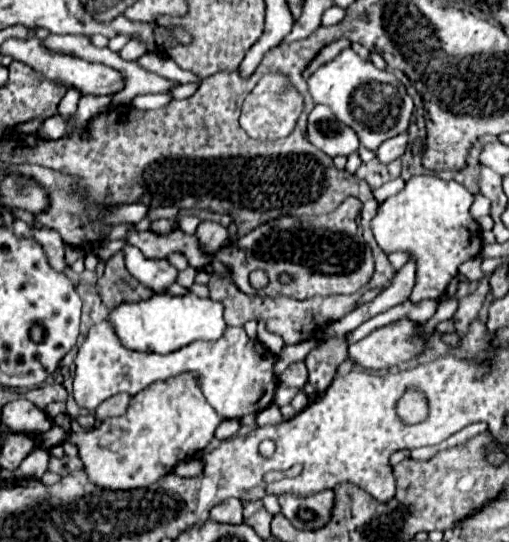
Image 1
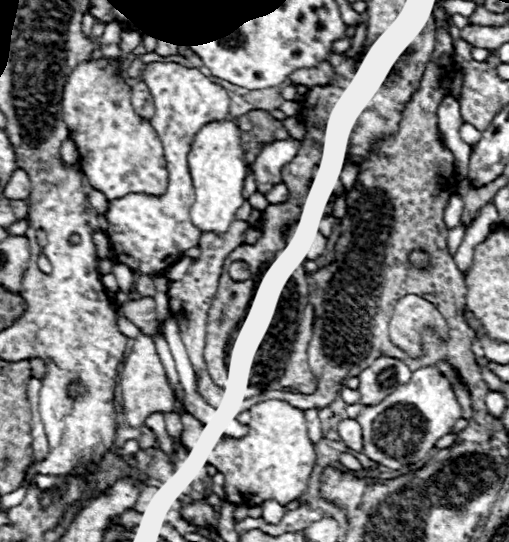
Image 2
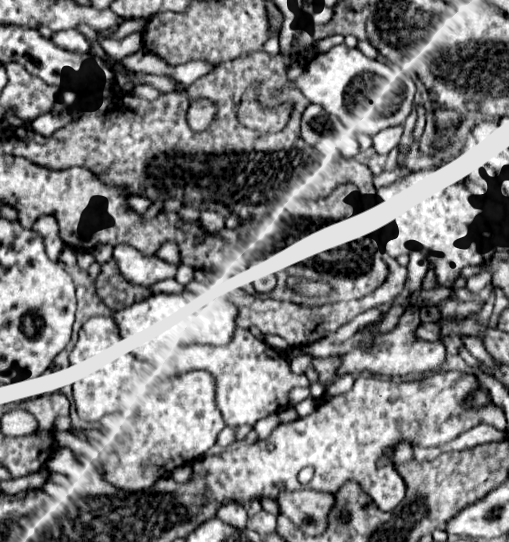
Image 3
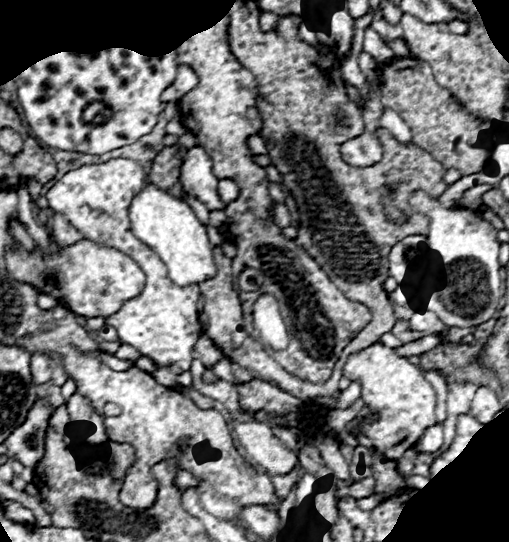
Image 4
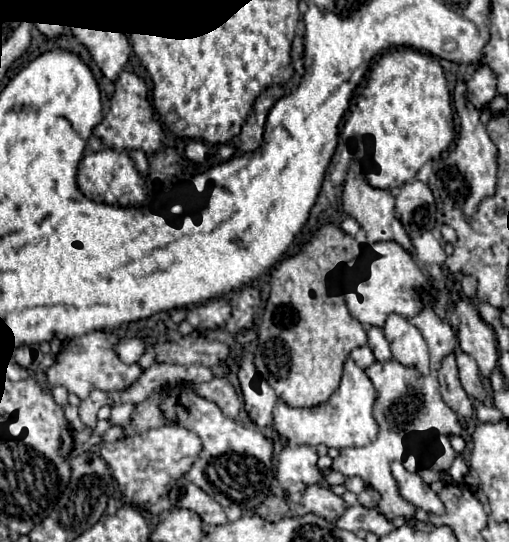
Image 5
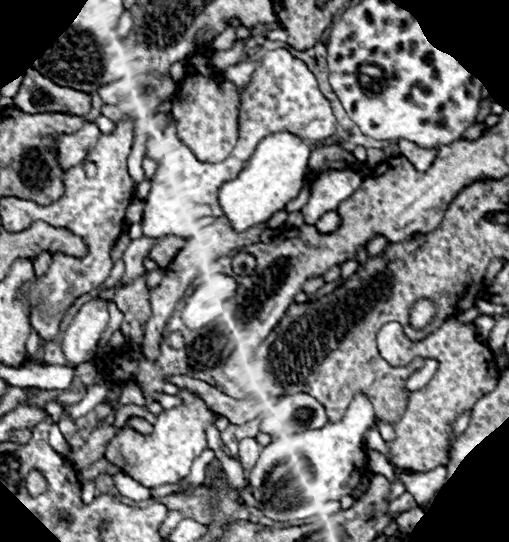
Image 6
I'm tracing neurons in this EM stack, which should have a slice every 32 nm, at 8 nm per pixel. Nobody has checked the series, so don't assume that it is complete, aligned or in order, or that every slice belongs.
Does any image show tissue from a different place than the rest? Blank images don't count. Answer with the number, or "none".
5

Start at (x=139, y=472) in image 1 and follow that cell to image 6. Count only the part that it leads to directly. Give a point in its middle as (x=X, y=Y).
(x=205, y=109)

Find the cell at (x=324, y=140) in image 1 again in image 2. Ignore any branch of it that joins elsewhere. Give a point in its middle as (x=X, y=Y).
(x=383, y=377)

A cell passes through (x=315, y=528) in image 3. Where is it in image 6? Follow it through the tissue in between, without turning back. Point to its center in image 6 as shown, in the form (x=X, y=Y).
(x=70, y=149)

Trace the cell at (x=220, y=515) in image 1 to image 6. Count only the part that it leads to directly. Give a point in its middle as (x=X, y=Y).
(x=112, y=93)

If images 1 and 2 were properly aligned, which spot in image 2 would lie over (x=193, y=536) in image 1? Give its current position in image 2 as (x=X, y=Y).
(x=0, y=147)

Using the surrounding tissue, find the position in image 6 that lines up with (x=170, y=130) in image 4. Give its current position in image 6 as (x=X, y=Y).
(x=370, y=151)

